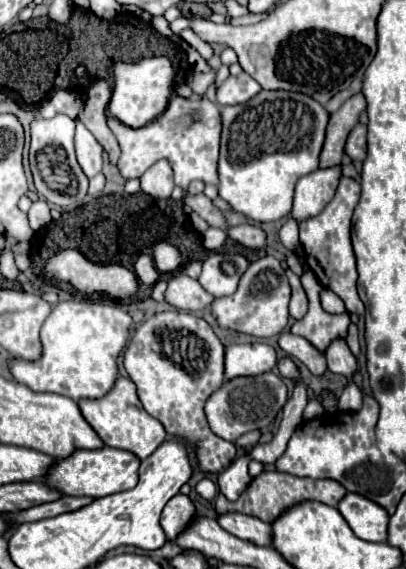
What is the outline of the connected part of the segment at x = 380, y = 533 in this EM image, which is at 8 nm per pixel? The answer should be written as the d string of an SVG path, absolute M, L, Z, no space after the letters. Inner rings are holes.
M348 493L340 505L338 511L342 517L348 521L350 529L364 541L386 541L388 537L388 519L390 515L386 513L384 507L376 505L374 501L358 495L358 493Z

